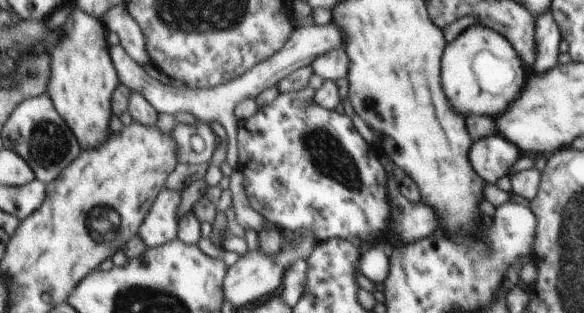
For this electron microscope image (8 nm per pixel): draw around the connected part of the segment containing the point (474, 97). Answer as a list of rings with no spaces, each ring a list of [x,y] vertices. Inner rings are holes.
[[[478,23],[446,44],[441,59],[441,83],[453,109],[459,113],[495,117],[519,99],[525,85],[525,67],[506,37]]]

